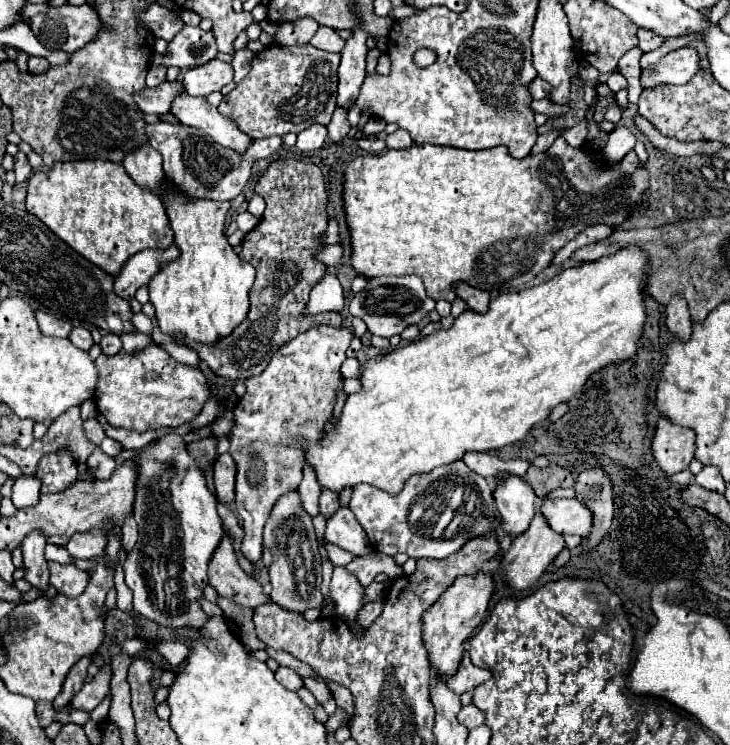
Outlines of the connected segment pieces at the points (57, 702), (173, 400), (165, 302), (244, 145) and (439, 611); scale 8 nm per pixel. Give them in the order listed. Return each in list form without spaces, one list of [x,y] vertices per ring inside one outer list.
[[[84,657],[70,669],[70,673],[68,673],[64,685],[62,685],[60,695],[54,699],[54,709],[64,709],[70,703],[70,699],[82,689],[84,681],[86,681],[86,669],[88,669],[90,661],[92,661],[90,657]]]
[[[152,345],[152,347],[148,347],[144,351],[138,351],[138,353],[120,351],[116,355],[100,355],[96,359],[96,365],[98,365],[100,379],[98,379],[98,389],[96,389],[94,401],[96,401],[98,413],[104,415],[106,421],[114,429],[130,429],[130,431],[144,433],[144,431],[150,431],[150,429],[184,425],[184,423],[192,421],[200,413],[202,405],[206,403],[206,399],[210,395],[208,381],[206,381],[206,377],[202,375],[200,369],[188,367],[188,365],[182,365],[182,363],[174,361],[158,345]]]
[[[162,191],[162,199],[166,203],[166,213],[174,231],[174,243],[180,249],[180,259],[168,263],[160,269],[158,275],[152,277],[148,289],[150,289],[150,301],[156,307],[156,321],[158,329],[166,335],[170,335],[178,345],[186,343],[202,343],[208,347],[214,347],[222,337],[228,337],[234,327],[238,327],[248,309],[250,309],[250,287],[254,285],[256,271],[252,265],[244,263],[234,249],[230,247],[226,235],[224,235],[224,219],[230,209],[230,201],[188,201],[178,195],[166,195]]]
[[[182,95],[176,99],[176,103],[172,103],[172,115],[176,115],[182,125],[206,131],[216,143],[236,151],[238,155],[244,155],[252,145],[252,139],[240,131],[232,119],[220,115],[218,109],[212,107],[204,97]]]
[[[478,571],[474,577],[472,575],[458,577],[456,583],[452,583],[440,595],[440,599],[424,613],[424,643],[428,649],[430,665],[440,675],[456,673],[456,667],[464,653],[464,641],[482,623],[490,597],[494,595],[494,589],[496,589],[496,579],[492,577],[492,573]]]

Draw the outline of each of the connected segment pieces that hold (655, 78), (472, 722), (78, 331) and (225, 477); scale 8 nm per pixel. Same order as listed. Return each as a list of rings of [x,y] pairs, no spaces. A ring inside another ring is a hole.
[[[684,47],[670,51],[664,59],[660,59],[660,63],[654,69],[642,71],[640,81],[644,89],[652,85],[684,85],[698,71],[702,71],[700,53],[692,47]]]
[[[470,703],[470,705],[462,707],[462,711],[458,713],[458,721],[462,725],[466,725],[468,729],[474,729],[474,727],[478,727],[478,725],[484,723],[484,713],[476,705]]]
[[[74,327],[74,329],[70,331],[70,337],[68,337],[68,339],[70,339],[76,347],[80,347],[80,349],[84,349],[84,351],[88,351],[88,349],[94,345],[90,331],[84,329],[84,327]]]
[[[228,453],[218,455],[214,467],[214,487],[220,503],[234,503],[236,499],[234,485],[236,485],[236,461]]]

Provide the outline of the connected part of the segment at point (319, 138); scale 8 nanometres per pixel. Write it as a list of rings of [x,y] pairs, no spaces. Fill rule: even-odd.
[[[312,125],[308,129],[304,129],[302,133],[298,133],[298,141],[296,147],[300,151],[314,151],[320,149],[326,141],[326,127],[324,125]]]

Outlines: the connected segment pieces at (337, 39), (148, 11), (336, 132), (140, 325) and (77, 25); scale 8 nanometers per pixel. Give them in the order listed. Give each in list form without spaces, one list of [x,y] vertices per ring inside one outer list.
[[[318,27],[316,35],[312,37],[310,41],[316,49],[322,49],[322,51],[332,51],[332,53],[340,53],[344,49],[344,39],[338,35],[336,29],[332,27]]]
[[[150,3],[144,11],[140,11],[140,23],[144,23],[154,37],[162,37],[166,41],[172,41],[184,27],[184,21],[174,11],[168,11],[158,3]]]
[[[336,107],[334,117],[332,117],[330,125],[328,125],[328,137],[330,137],[334,143],[340,143],[340,141],[346,139],[348,131],[350,131],[350,123],[348,123],[348,119],[346,119],[346,111],[340,111],[340,107]]]
[[[143,312],[136,313],[132,318],[132,323],[138,332],[150,335],[154,328],[151,318],[146,316]]]
[[[64,5],[56,9],[52,7],[44,15],[32,17],[30,29],[44,47],[74,53],[80,47],[92,43],[104,25],[96,9],[90,5]]]

